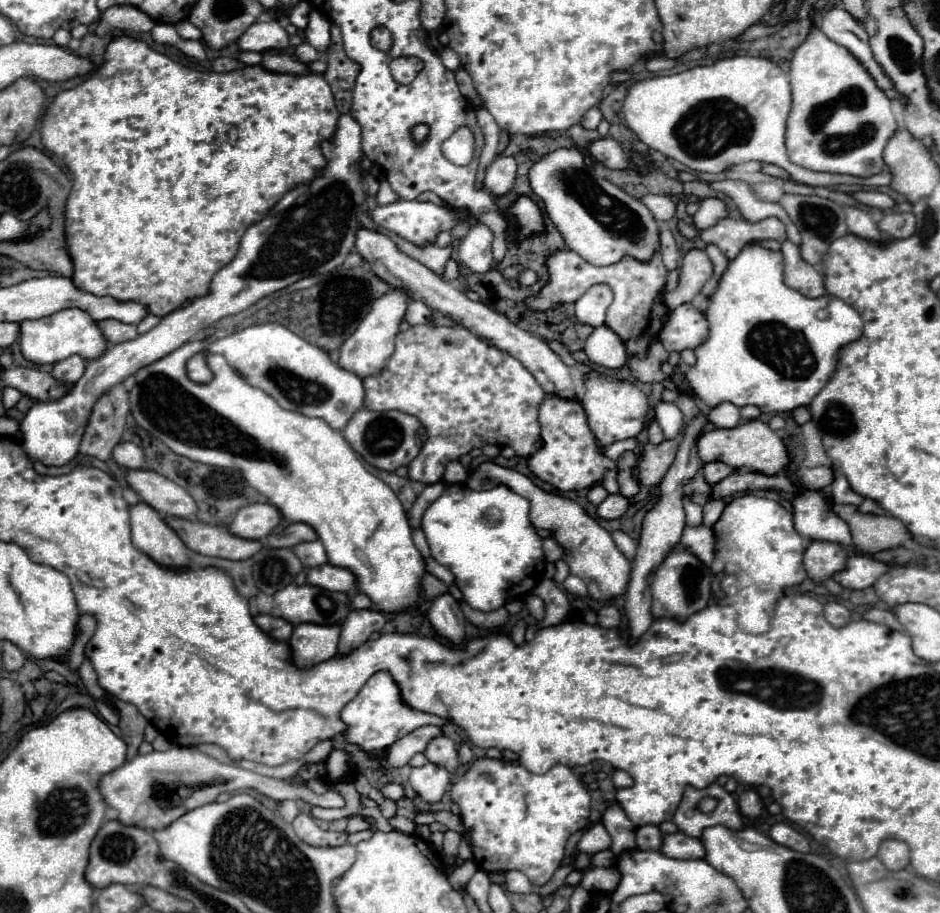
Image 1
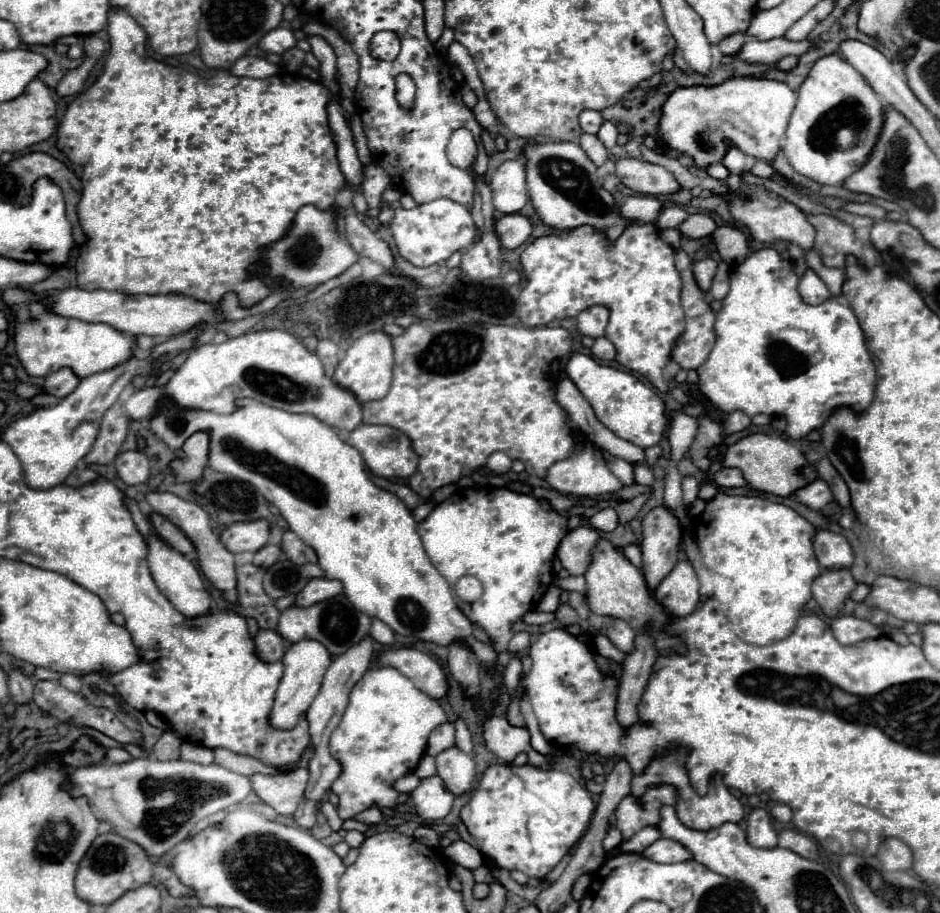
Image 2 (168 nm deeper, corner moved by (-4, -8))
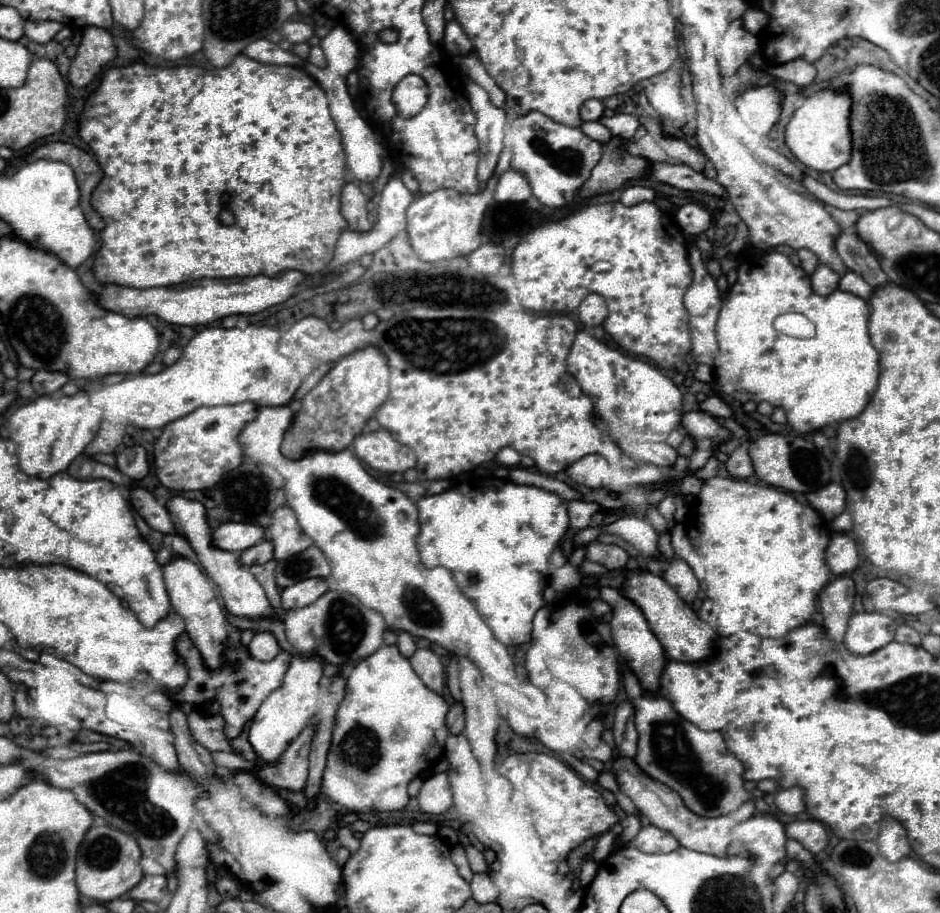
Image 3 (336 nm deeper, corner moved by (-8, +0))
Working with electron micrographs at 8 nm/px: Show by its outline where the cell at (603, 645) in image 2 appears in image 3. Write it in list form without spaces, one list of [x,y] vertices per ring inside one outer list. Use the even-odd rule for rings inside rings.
[[[625,670],[623,684],[627,698],[635,708],[635,726],[639,732],[635,762],[651,778],[675,790],[685,806],[701,816],[721,816],[737,810],[751,796],[743,786],[743,764],[727,750],[721,732],[705,732],[677,714],[667,698],[645,696],[639,680]]]

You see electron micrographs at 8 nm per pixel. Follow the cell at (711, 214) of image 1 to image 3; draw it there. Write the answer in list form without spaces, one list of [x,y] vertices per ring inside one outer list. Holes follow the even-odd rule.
[[[685,204],[675,212],[675,220],[685,234],[701,234],[707,230],[711,218],[705,208],[697,204]]]

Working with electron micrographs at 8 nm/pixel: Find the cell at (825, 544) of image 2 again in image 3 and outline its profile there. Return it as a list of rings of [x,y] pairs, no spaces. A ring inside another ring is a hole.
[[[833,534],[825,558],[833,576],[845,576],[859,564],[857,544],[847,534]]]

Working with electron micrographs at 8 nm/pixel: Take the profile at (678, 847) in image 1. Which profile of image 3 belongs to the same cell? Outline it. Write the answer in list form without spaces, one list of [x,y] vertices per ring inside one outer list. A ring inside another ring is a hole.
[[[649,824],[649,826],[643,826],[633,840],[621,842],[621,846],[633,846],[633,848],[639,848],[641,852],[673,852],[677,850],[679,842],[669,832]]]

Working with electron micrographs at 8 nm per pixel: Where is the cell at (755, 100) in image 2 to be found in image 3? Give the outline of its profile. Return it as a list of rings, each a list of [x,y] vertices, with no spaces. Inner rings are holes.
[[[763,86],[763,88],[751,88],[743,92],[737,98],[735,106],[741,118],[747,124],[751,124],[751,128],[757,134],[765,136],[779,120],[781,102],[783,102],[781,92],[777,92],[773,86]]]

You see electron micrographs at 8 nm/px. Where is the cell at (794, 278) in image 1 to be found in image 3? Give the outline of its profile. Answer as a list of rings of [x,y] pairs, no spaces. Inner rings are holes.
[[[819,264],[817,270],[811,274],[813,290],[821,296],[829,296],[831,292],[835,292],[839,286],[839,280],[841,280],[841,274],[837,274],[835,270],[831,270],[825,264]]]

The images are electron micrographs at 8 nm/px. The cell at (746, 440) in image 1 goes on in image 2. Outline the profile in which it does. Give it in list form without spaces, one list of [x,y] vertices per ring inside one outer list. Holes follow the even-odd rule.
[[[763,432],[745,436],[739,442],[727,446],[721,464],[739,468],[749,486],[775,496],[789,496],[793,494],[793,490],[799,490],[801,486],[807,486],[817,478],[817,472],[809,466],[799,448],[795,448],[789,440],[781,436],[769,436]]]

